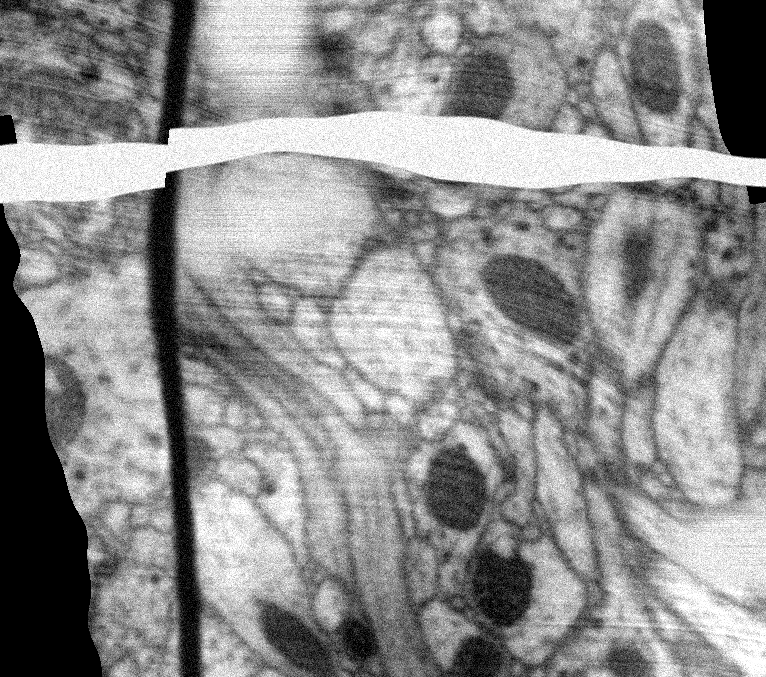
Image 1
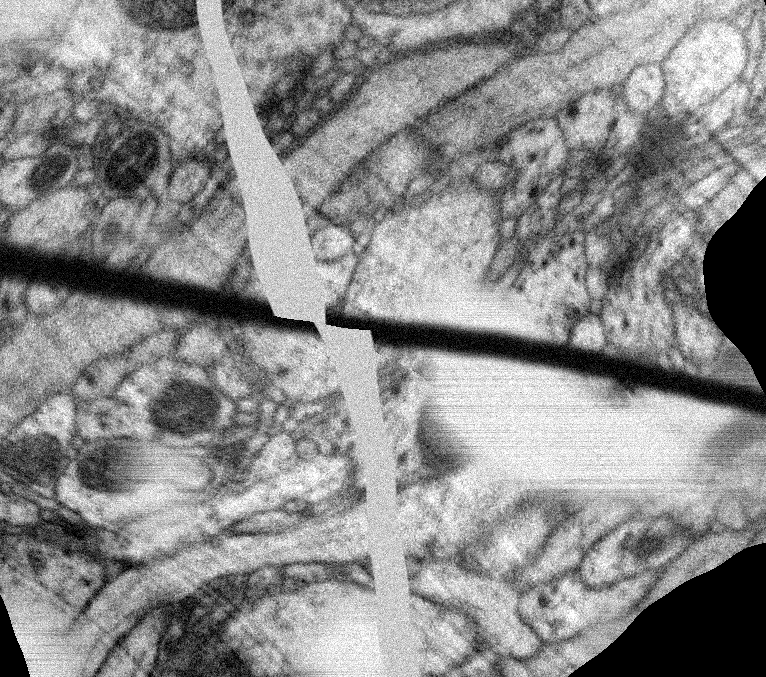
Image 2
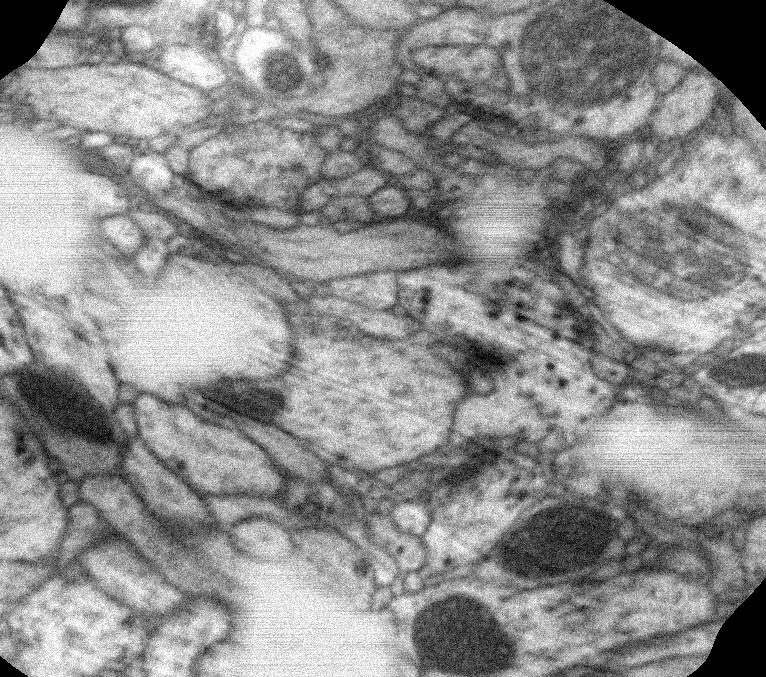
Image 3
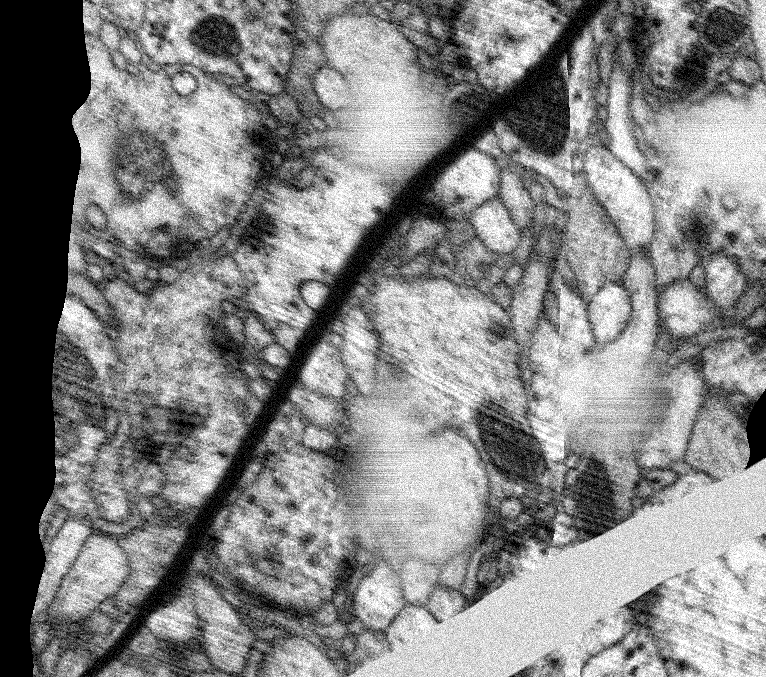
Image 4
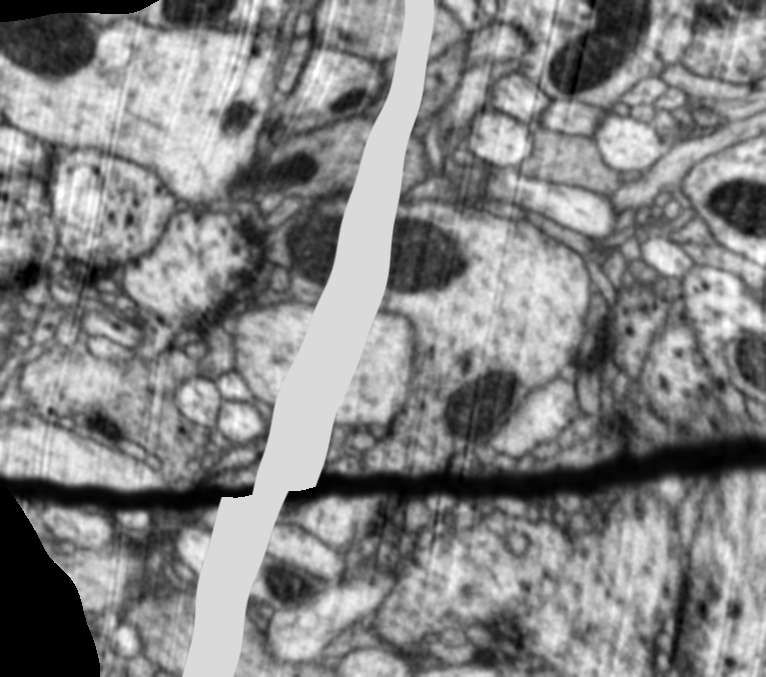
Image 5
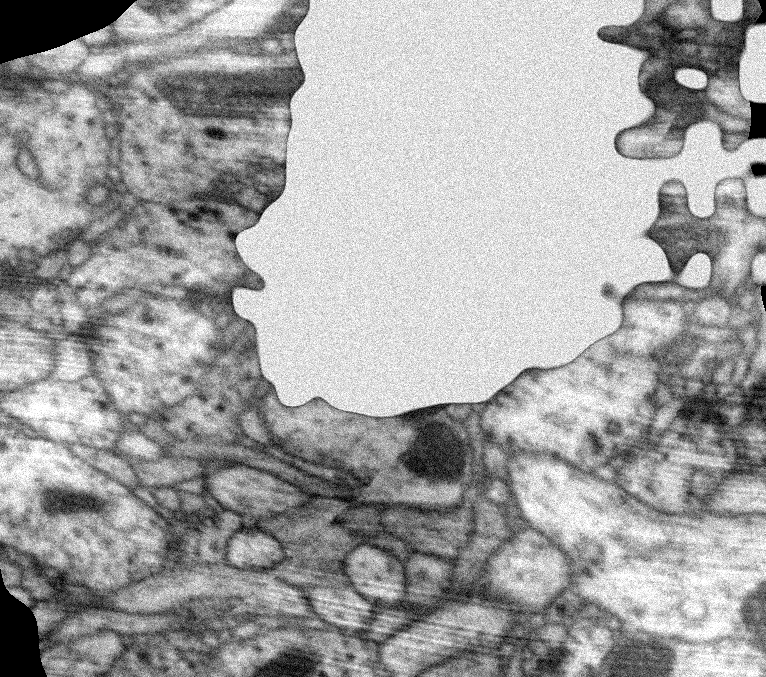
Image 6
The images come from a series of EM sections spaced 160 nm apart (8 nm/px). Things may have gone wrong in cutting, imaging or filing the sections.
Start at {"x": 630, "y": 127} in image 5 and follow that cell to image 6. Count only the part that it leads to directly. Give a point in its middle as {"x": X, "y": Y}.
{"x": 255, "y": 548}

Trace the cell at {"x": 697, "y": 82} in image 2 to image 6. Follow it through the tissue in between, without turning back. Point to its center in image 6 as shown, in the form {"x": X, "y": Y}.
{"x": 7, "y": 357}

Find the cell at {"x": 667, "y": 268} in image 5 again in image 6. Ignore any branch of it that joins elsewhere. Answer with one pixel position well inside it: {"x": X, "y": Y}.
{"x": 133, "y": 446}

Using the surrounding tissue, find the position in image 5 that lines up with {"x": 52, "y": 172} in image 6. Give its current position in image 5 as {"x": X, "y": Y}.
{"x": 744, "y": 605}

